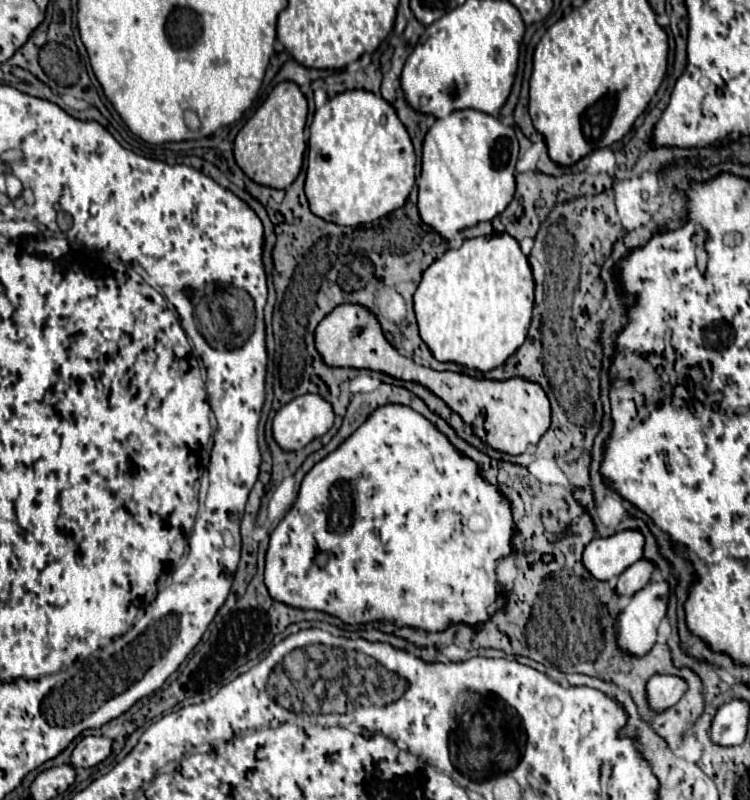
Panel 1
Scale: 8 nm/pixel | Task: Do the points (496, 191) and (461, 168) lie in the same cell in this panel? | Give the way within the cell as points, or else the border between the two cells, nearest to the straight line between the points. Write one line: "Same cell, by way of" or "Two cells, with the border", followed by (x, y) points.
Same cell, by way of (480, 177)

